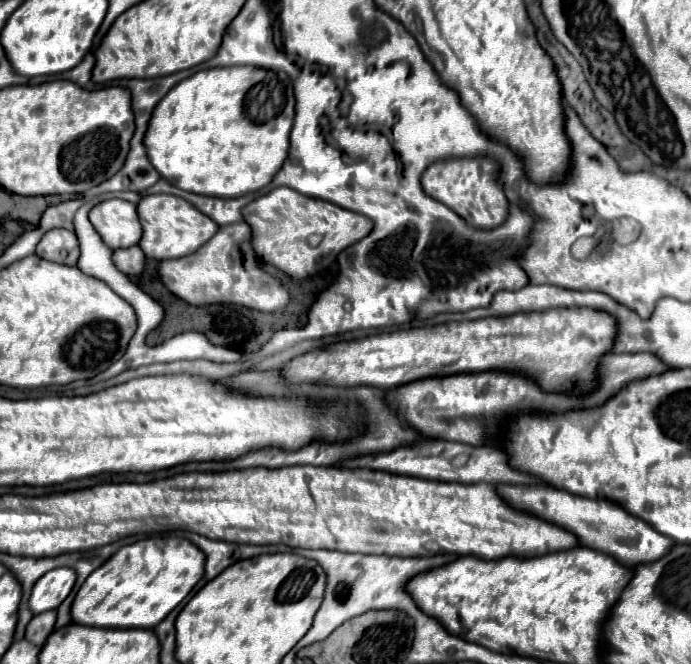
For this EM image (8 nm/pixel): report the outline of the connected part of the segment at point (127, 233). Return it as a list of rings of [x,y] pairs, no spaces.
[[[107,200],[89,212],[89,220],[111,250],[135,246],[141,240],[137,206],[127,200]]]

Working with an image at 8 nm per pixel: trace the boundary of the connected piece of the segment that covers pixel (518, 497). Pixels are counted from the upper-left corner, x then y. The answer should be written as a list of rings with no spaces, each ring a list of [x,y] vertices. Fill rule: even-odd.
[[[499,486],[499,494],[505,496],[505,500],[515,506],[523,508],[525,512],[533,512],[543,520],[549,520],[569,532],[573,532],[583,546],[589,546],[597,552],[607,552],[613,556],[621,566],[625,568],[637,568],[639,564],[651,564],[661,560],[669,554],[673,540],[667,536],[661,536],[653,526],[649,526],[645,520],[625,512],[619,504],[613,504],[609,500],[591,500],[581,498],[575,494],[569,494],[565,490],[557,488],[543,488],[543,486]]]

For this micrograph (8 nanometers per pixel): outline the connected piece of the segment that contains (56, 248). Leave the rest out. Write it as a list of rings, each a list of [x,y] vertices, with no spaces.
[[[53,228],[37,244],[37,256],[57,264],[75,266],[79,260],[79,240],[73,230]]]

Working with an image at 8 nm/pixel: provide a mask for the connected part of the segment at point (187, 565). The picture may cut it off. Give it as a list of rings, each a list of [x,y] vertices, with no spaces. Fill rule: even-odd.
[[[149,536],[123,546],[89,580],[71,606],[73,622],[99,628],[155,628],[195,588],[205,572],[205,554],[187,538]]]

